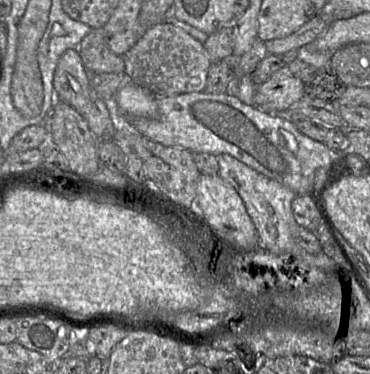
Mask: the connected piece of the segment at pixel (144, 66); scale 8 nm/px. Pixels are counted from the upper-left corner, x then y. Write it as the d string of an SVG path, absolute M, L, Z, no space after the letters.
M162 21L149 28L123 55L123 59L128 80L155 96L205 91L212 63L204 44L169 21Z

